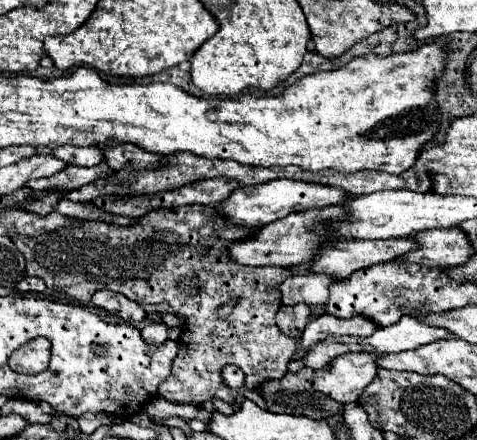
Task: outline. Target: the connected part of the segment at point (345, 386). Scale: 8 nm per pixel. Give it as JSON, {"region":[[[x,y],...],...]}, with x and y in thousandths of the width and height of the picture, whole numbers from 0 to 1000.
{"region":[[[719,805],[715,814],[706,814],[706,823],[694,823],[690,832],[673,836],[660,845],[660,864],[656,877],[665,877],[665,886],[673,886],[677,895],[686,895],[690,905],[732,918],[732,914],[748,914],[753,900],[761,895],[761,886],[786,864],[790,855],[790,805]]]}

